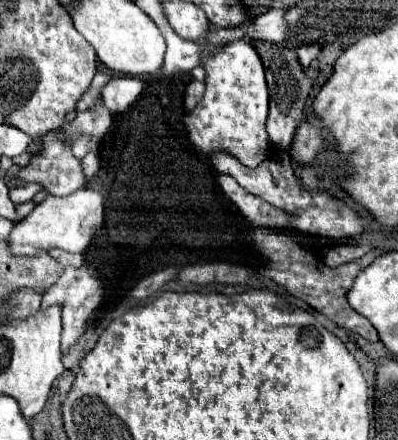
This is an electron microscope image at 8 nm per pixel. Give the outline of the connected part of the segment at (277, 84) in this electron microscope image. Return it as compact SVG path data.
M253 43L255 49L259 51L263 65L265 65L265 75L267 75L267 85L269 85L269 117L267 117L267 133L271 139L273 147L287 149L291 145L291 139L295 135L295 129L303 117L303 105L311 93L311 81L307 79L307 73L299 65L299 59L293 49L275 45L275 43Z

